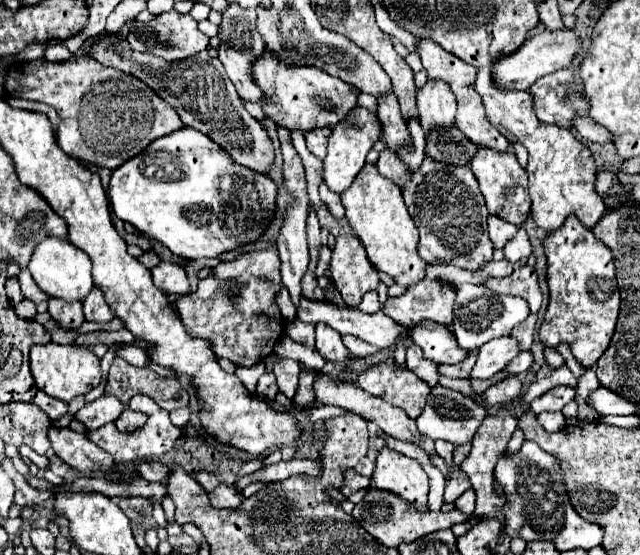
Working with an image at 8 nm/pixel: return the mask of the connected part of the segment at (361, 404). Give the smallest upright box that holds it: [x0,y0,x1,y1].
[315,372,419,442]

